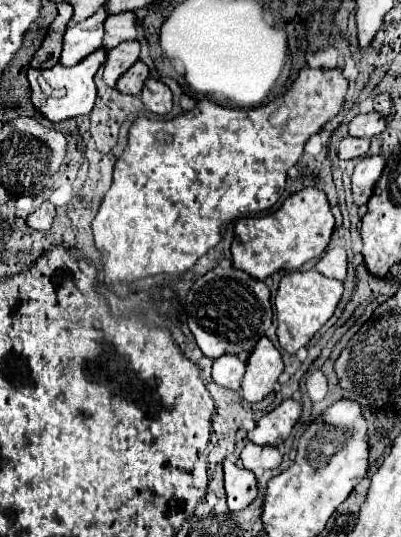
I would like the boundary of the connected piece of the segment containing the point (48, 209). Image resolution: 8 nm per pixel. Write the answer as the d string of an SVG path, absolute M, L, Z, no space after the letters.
M43 203L35 213L27 217L27 225L37 231L49 231L55 217L55 207L51 203Z

